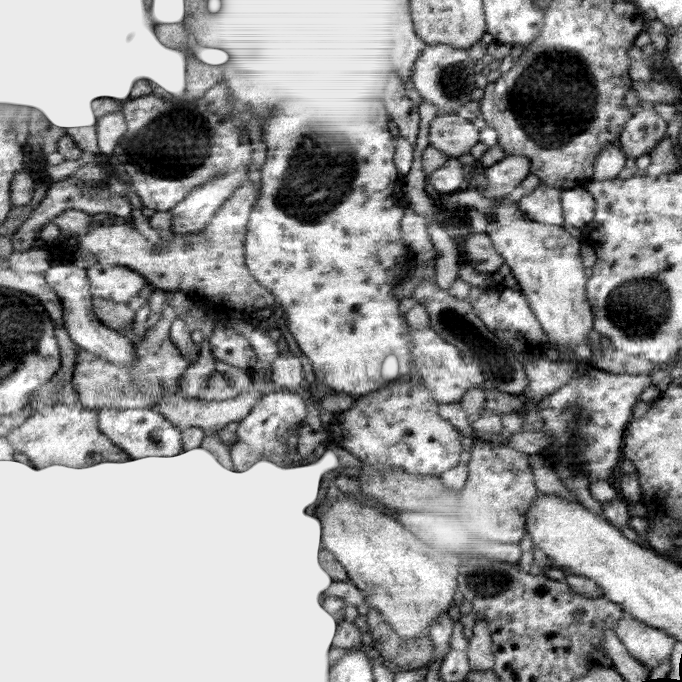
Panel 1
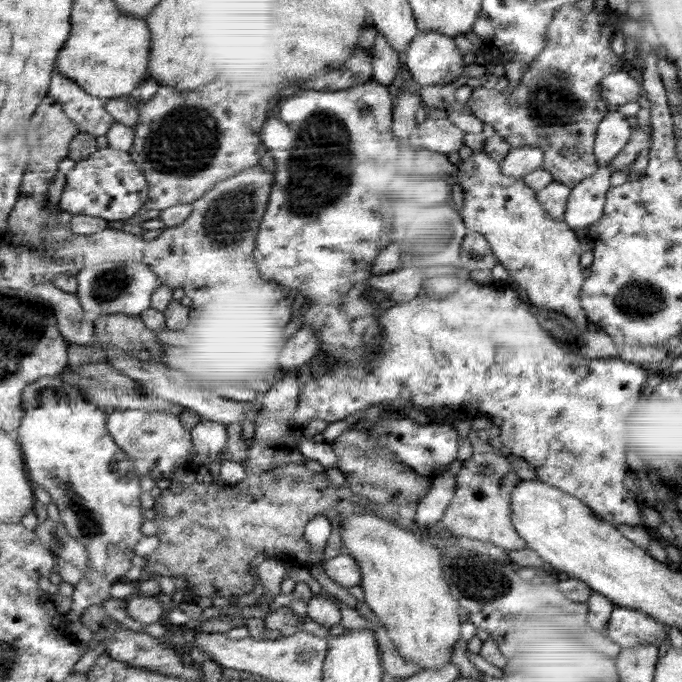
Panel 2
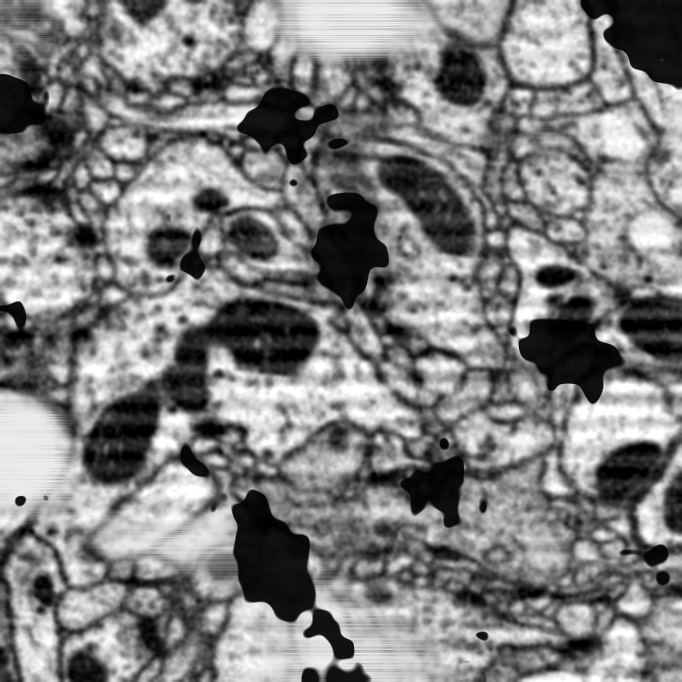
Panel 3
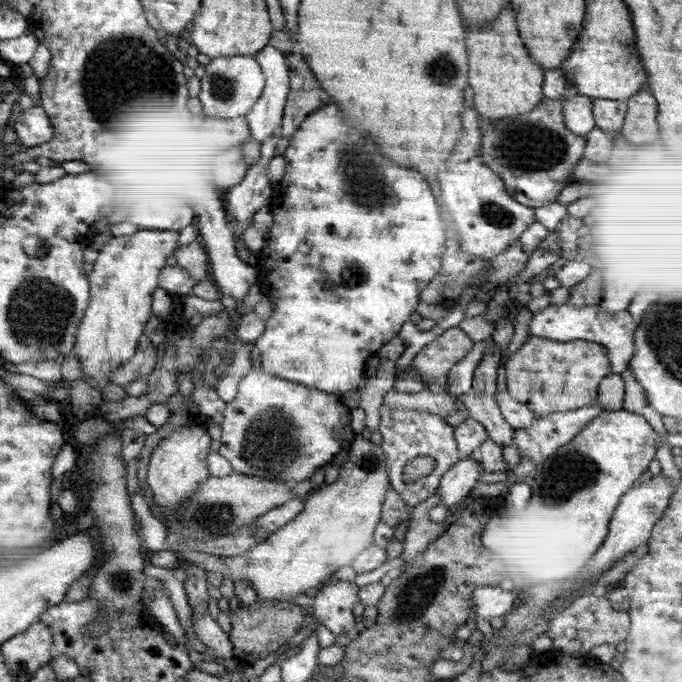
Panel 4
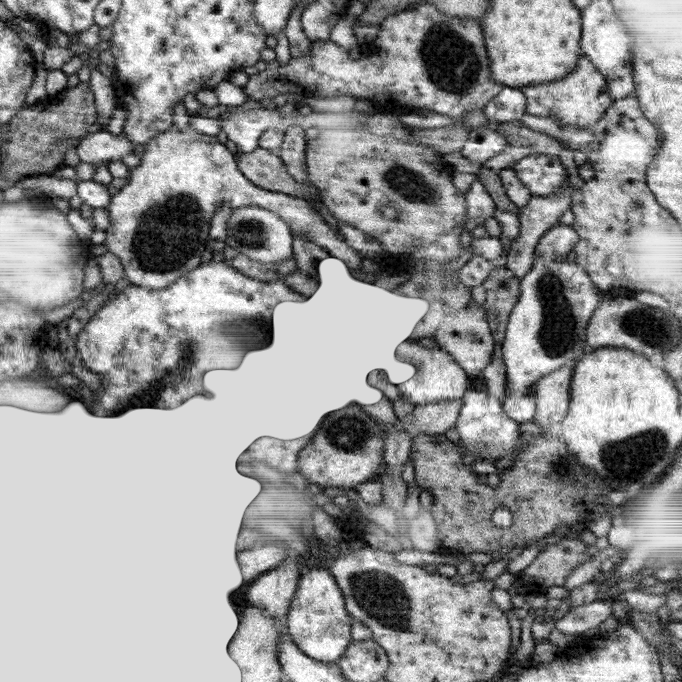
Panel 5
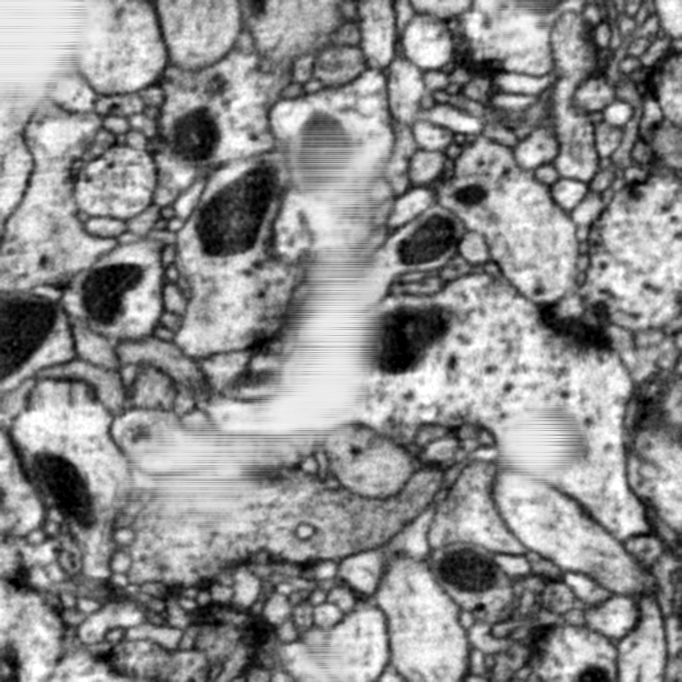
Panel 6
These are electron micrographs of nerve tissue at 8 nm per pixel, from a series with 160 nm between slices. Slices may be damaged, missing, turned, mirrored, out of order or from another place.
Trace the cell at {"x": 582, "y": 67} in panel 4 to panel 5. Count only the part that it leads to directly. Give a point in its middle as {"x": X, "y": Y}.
{"x": 531, "y": 29}

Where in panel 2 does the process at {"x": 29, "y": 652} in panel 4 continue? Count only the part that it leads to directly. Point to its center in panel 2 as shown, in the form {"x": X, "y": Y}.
{"x": 627, "y": 628}

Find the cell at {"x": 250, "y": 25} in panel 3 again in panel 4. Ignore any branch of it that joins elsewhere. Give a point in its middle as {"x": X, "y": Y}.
{"x": 231, "y": 86}

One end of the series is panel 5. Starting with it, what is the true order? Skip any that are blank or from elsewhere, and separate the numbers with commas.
5, 3, 6, 2, 1, 4

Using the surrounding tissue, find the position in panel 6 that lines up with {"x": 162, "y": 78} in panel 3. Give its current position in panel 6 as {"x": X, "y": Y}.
{"x": 519, "y": 78}

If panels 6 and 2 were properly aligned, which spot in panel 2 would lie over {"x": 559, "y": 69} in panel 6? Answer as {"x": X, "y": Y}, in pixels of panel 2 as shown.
{"x": 559, "y": 69}

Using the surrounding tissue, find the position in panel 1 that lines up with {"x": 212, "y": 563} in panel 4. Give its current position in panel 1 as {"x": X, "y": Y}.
{"x": 469, "y": 563}

